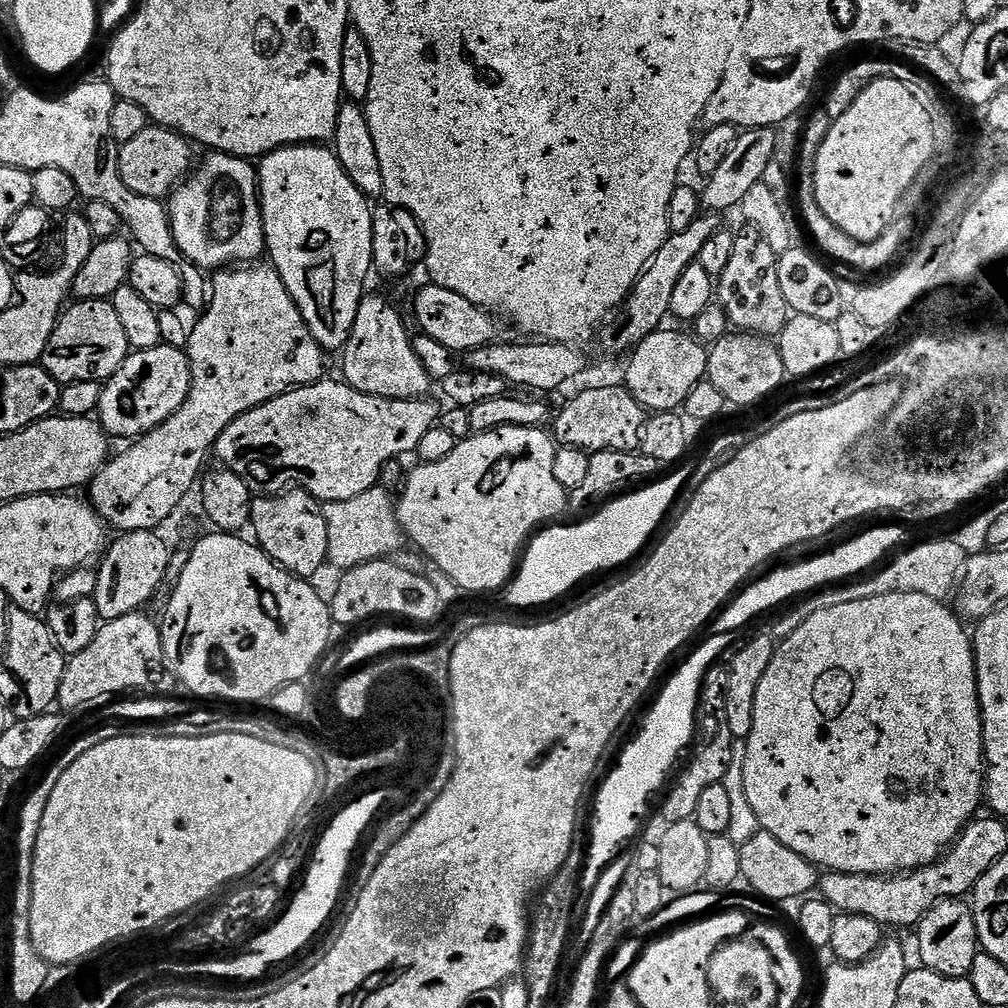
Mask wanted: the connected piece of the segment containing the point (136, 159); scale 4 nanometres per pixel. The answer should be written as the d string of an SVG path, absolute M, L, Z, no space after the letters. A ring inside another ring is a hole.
M149 126L131 142L120 145L118 170L122 170L122 182L126 182L126 186L130 186L130 190L139 196L155 200L171 197L193 171L191 147L193 145L188 137L180 135L172 128Z

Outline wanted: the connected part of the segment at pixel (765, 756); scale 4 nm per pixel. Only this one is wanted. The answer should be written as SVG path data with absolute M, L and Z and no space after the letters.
M891 592L890 594L878 594L874 598L862 598L858 602L842 602L842 606L826 606L826 610L818 610L818 614L806 618L806 622L802 622L802 626L798 626L798 630L794 630L794 634L779 641L770 666L766 666L766 674L762 674L762 682L758 682L758 694L754 694L754 726L743 745L745 748L742 767L746 802L750 802L750 810L754 810L763 831L774 834L774 838L778 838L778 842L782 842L782 846L790 846L790 850L794 850L794 854L802 854L802 858L806 858L810 863L816 865L817 869L866 876L887 876L925 868L927 864L933 864L935 860L944 855L946 849L954 843L965 826L979 813L976 811L979 810L980 804L982 808L982 801L986 796L986 765L984 762L984 719L980 717L980 695L976 689L976 657L972 655L972 636L969 629L967 632L963 628L965 625L962 623L961 617L949 605L948 609L944 603L943 599L917 592Z

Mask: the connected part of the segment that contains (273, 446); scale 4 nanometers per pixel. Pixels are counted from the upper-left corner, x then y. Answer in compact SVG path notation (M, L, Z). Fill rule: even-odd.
M325 378L316 381L315 384L306 384L297 386L287 392L284 392L278 398L274 398L270 402L266 402L262 406L258 406L254 410L250 410L246 415L240 416L234 422L230 422L230 426L226 426L226 430L216 439L214 456L221 460L223 467L229 472L243 476L246 486L250 486L250 490L254 494L260 496L278 496L289 486L295 486L297 489L308 492L321 502L330 500L349 500L350 498L358 498L358 494L366 494L366 490L377 487L381 483L380 475L384 472L384 467L391 460L396 460L399 456L415 453L418 442L422 442L422 437L429 432L431 428L437 427L442 420L442 408L432 401L432 398L421 398L418 400L391 400L390 398L382 398L381 396L367 396L358 390L354 390L343 379L331 380Z

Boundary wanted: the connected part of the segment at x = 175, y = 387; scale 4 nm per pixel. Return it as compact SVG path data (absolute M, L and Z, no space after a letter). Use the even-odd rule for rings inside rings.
M161 342L156 348L133 351L124 359L122 366L102 387L102 398L98 409L98 423L109 437L121 436L124 442L132 442L152 432L166 418L173 416L186 402L192 386L192 364L183 348L175 348Z

